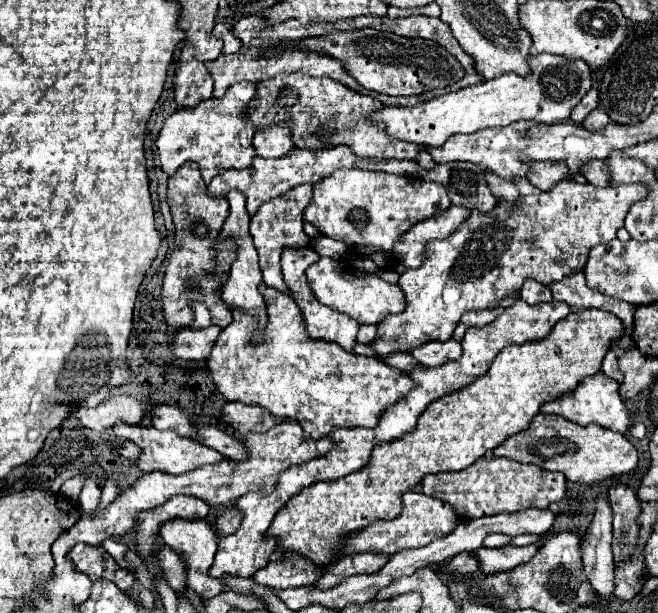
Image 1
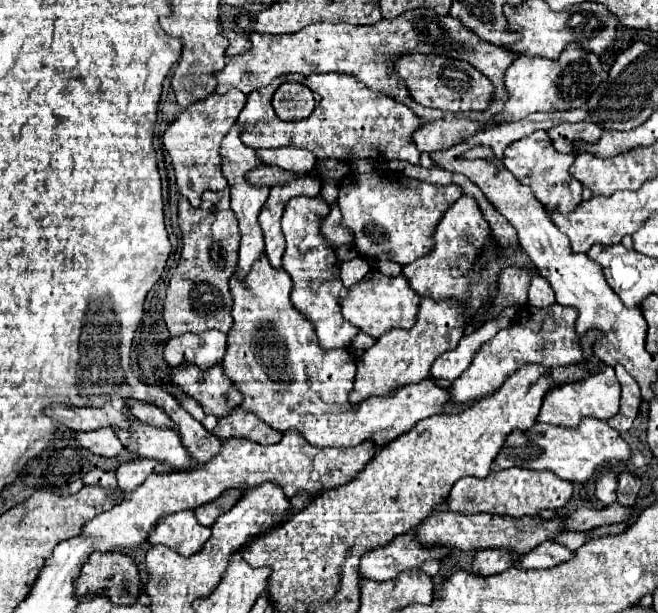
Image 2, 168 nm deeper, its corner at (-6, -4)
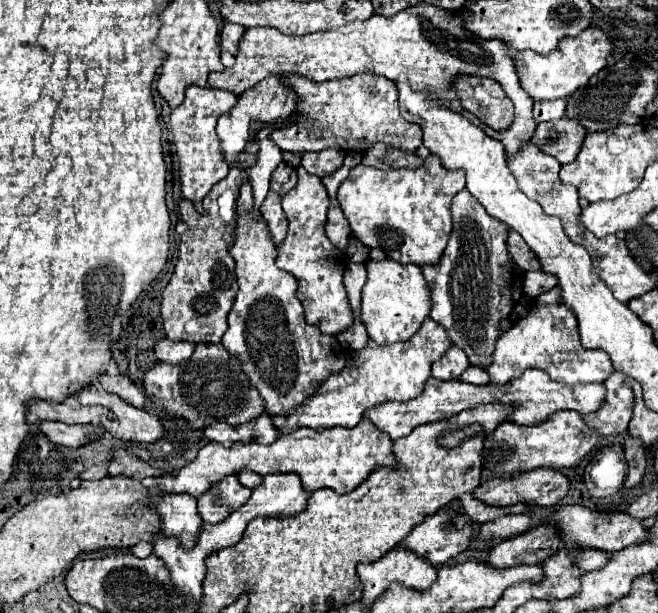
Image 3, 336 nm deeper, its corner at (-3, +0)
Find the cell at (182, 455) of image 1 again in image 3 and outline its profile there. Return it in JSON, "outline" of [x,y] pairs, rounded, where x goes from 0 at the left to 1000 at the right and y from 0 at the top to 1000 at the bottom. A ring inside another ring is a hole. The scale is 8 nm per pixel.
{"outline":[[[131,633],[125,639],[116,639],[112,646],[128,662],[152,659],[167,666],[173,672],[173,685],[161,685],[161,701],[170,705],[179,718],[204,724],[231,724],[252,708],[252,698],[246,695],[240,679],[191,659],[176,643],[164,643],[152,633]]]}

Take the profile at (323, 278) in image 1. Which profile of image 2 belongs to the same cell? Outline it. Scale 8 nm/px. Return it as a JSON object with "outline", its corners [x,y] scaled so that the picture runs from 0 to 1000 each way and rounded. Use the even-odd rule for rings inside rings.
{"outline":[[[561,444],[540,470],[530,473],[527,486],[518,489],[521,519],[533,529],[540,529],[549,542],[561,545],[564,551],[576,551],[588,545],[594,535],[612,535],[622,538],[634,525],[634,506],[637,506],[637,480],[625,476],[625,467],[619,463],[619,454],[612,447],[606,450],[585,450],[579,444]]]}

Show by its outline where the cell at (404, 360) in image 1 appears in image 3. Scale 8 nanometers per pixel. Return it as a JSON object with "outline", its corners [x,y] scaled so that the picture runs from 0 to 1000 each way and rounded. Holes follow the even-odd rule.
{"outline":[[[713,597],[698,618],[720,628],[739,628],[745,625],[745,615],[740,607],[723,597]]]}

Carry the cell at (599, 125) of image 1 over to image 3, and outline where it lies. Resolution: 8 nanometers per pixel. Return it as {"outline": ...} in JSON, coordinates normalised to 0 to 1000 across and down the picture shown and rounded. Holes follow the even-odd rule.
{"outline":[[[851,192],[842,199],[818,202],[809,228],[824,248],[842,254],[851,268],[875,261],[891,225],[891,212],[866,192]]]}

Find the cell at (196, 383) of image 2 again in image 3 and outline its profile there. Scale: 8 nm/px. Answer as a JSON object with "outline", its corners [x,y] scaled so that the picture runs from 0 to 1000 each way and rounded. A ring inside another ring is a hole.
{"outline":[[[301,561],[280,594],[240,591],[219,610],[219,639],[240,675],[277,679],[292,698],[313,698],[328,685],[359,695],[401,675],[395,643],[377,626],[365,587],[350,581],[337,561]]]}

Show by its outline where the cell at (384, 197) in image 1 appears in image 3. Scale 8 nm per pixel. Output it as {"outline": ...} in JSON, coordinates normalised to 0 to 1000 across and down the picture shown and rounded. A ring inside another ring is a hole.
{"outline":[[[653,254],[644,261],[641,274],[632,277],[571,277],[565,271],[541,271],[535,274],[532,287],[520,297],[514,307],[514,330],[517,339],[535,372],[535,382],[559,405],[578,405],[587,411],[593,424],[602,424],[608,431],[660,431],[678,398],[687,375],[687,356],[684,356],[684,330],[690,316],[696,316],[705,307],[705,281],[699,277],[678,277],[669,274],[669,261],[663,254]]]}

